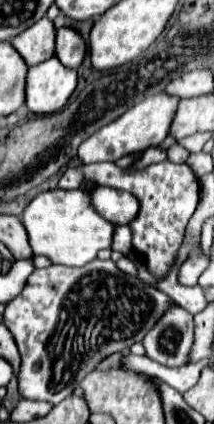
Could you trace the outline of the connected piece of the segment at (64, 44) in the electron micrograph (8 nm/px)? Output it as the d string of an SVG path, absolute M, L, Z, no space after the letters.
M61 27L57 31L55 55L65 67L77 69L87 55L87 45L85 45L85 39L81 37L81 33L71 27Z

